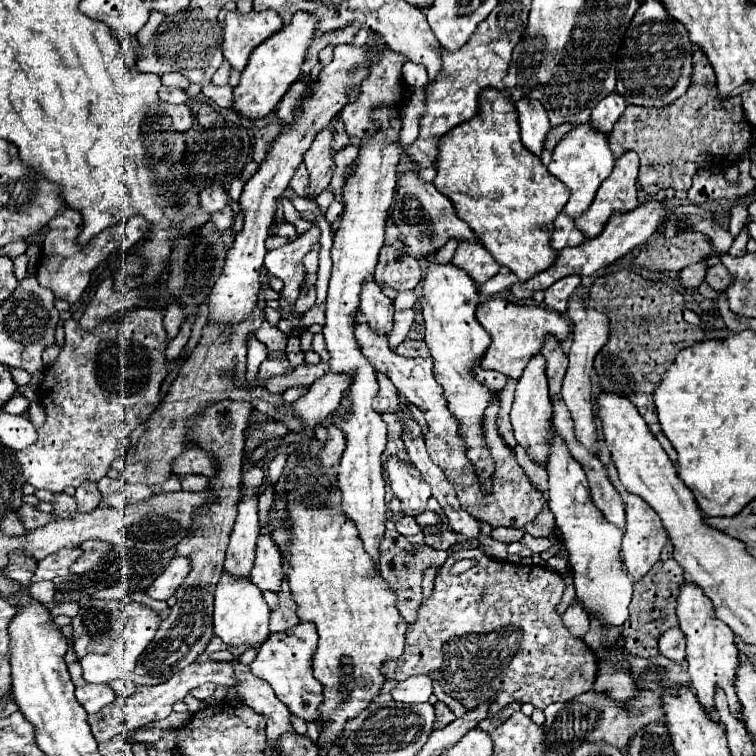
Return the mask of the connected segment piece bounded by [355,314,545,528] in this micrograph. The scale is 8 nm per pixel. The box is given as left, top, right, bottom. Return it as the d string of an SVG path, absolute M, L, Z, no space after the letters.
M359 314L359 326L355 326L355 338L359 338L359 346L363 346L363 356L371 362L371 366L375 366L377 372L385 374L395 384L399 394L403 394L411 404L415 404L425 414L427 424L429 424L429 432L425 436L427 452L431 456L431 462L437 464L443 470L443 474L447 476L447 480L455 486L457 498L459 498L463 510L467 510L479 522L489 522L493 528L497 528L497 526L525 528L527 522L535 520L535 516L541 512L545 502L541 500L541 492L537 492L533 488L527 474L517 464L515 456L511 454L511 448L503 442L501 434L497 432L495 420L497 420L497 412L499 412L499 400L491 402L491 406L485 412L485 442L487 442L491 456L495 460L493 492L481 492L475 470L465 456L465 444L463 444L463 438L459 436L459 424L457 424L455 416L449 412L447 402L443 398L443 388L437 384L437 380L433 376L433 370L431 370L433 360L431 358L423 360L423 358L397 356L389 348L387 338L375 334L367 326L367 320L361 314Z

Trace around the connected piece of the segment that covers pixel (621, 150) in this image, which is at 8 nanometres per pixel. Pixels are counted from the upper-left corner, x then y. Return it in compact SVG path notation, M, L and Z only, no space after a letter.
M697 50L693 54L691 86L685 96L661 110L627 106L627 110L621 114L609 136L609 148L615 160L629 150L637 152L641 158L639 184L647 194L655 196L665 188L689 190L691 178L699 168L711 166L725 172L727 168L735 166L739 156L753 144L753 128L751 124L747 128L741 104L723 104L717 98L717 88L713 84L715 72L707 56Z

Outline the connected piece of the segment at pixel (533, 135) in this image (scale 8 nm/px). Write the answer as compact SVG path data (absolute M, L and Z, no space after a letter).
M523 98L515 104L519 112L519 124L521 124L521 140L523 144L537 156L543 152L543 144L547 140L547 134L551 130L547 110L531 98Z

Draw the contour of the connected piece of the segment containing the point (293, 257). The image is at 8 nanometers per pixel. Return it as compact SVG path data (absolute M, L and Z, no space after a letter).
M313 226L307 234L299 236L295 242L281 246L277 250L269 250L265 256L265 268L283 280L283 292L281 300L287 304L293 304L299 296L301 282L305 278L305 266L303 266L303 256L319 242L320 229Z

